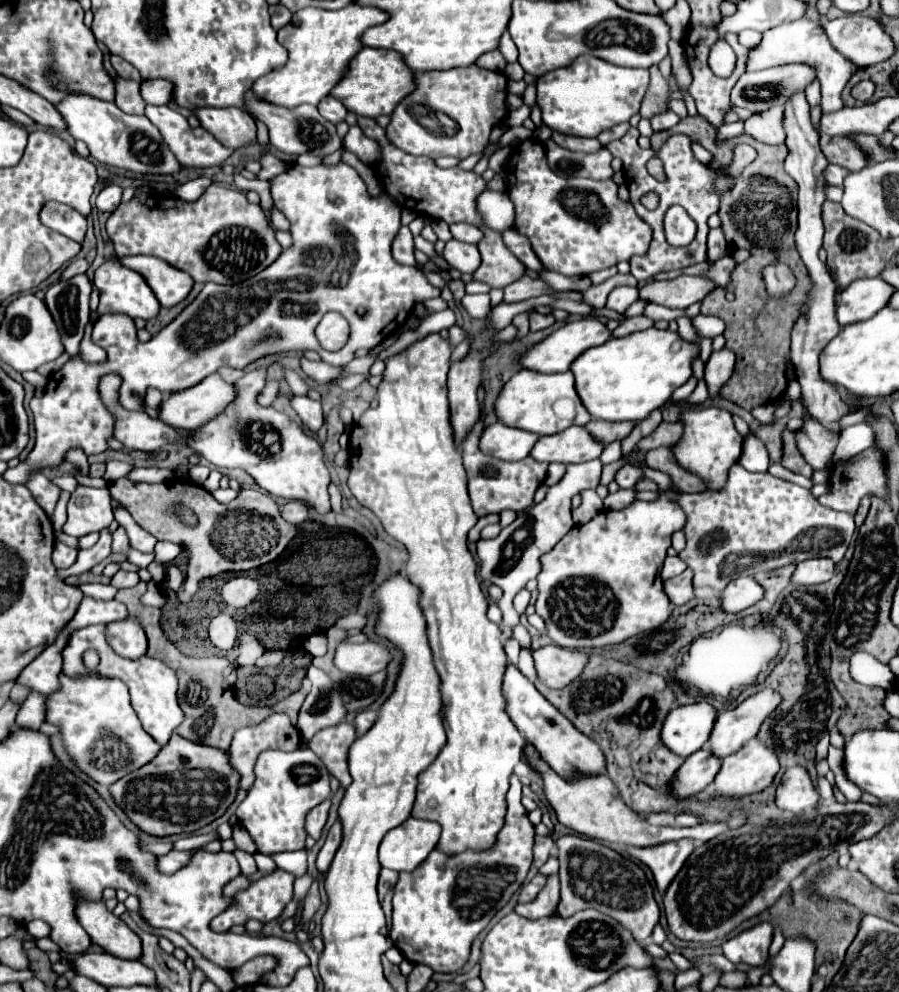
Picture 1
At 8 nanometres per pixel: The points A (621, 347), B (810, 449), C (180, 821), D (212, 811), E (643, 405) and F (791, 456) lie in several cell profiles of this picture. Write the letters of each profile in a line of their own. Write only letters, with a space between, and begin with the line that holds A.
A E
B
C D
F

